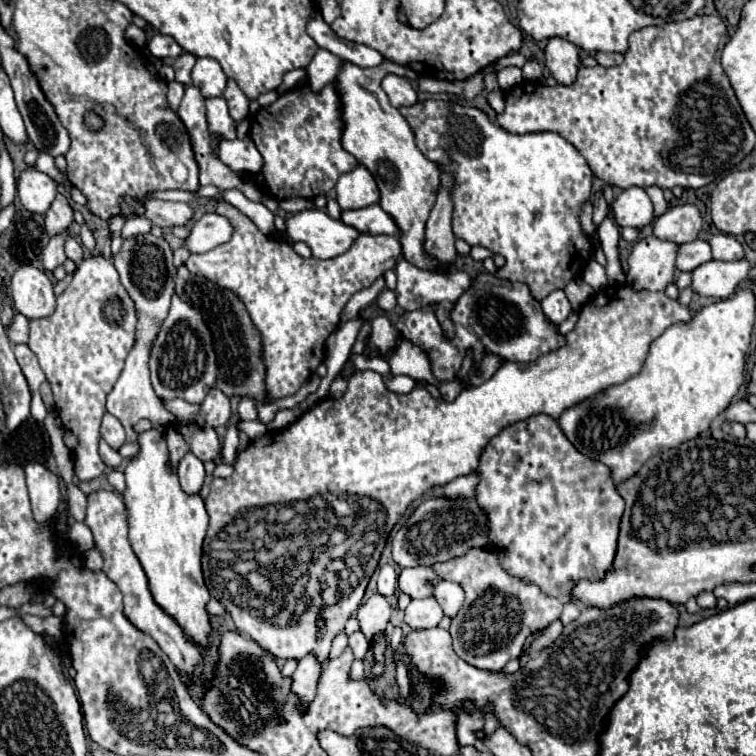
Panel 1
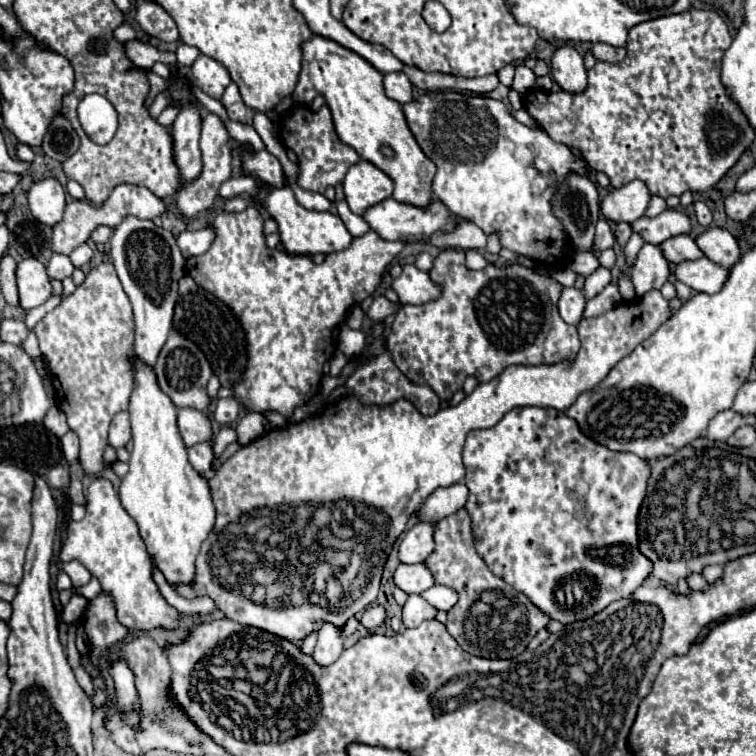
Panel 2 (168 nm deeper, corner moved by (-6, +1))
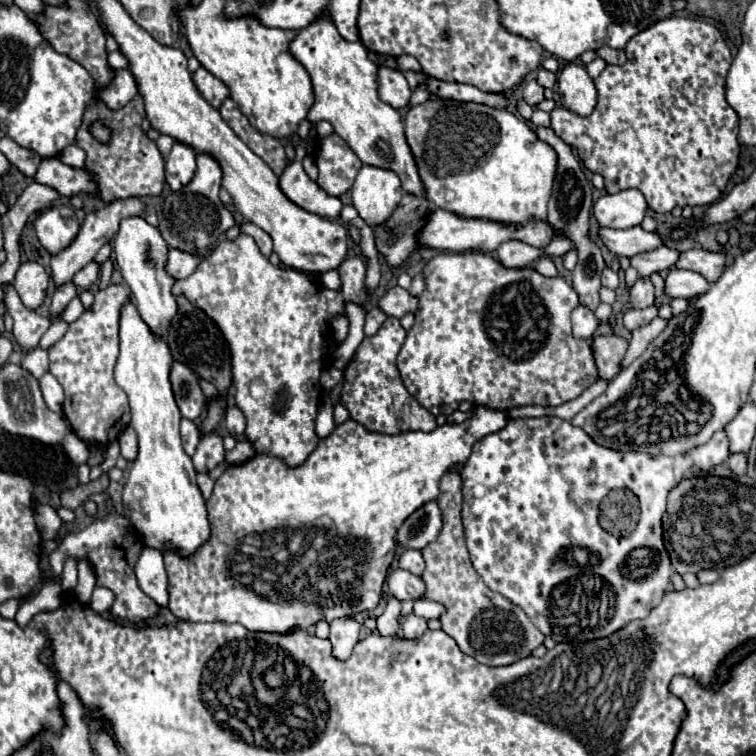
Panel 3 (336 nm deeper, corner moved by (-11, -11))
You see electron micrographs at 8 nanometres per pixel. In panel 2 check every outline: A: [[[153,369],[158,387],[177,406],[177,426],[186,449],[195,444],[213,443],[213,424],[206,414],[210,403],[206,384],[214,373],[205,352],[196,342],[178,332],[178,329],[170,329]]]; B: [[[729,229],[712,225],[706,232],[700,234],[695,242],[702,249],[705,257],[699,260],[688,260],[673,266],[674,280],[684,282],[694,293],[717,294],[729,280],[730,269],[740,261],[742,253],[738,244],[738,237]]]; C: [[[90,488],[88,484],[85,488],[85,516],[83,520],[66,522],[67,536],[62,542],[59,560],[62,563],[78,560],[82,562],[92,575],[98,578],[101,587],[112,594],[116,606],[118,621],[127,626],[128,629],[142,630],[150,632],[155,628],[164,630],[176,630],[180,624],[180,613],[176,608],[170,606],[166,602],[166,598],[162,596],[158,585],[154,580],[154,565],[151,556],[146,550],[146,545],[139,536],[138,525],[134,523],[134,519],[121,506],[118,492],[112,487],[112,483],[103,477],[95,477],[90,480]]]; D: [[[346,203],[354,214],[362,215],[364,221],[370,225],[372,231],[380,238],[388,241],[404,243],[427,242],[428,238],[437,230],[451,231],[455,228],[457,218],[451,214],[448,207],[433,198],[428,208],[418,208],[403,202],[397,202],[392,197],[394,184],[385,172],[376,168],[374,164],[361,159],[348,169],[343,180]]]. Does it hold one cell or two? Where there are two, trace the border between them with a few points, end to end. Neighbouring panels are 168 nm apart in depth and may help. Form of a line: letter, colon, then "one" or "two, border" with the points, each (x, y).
A: two, border (177, 409), (189, 406), (205, 412)
B: two, border (705, 257), (718, 263), (730, 268)
C: one
D: two, border (390, 197), (386, 197), (371, 205), (360, 214)

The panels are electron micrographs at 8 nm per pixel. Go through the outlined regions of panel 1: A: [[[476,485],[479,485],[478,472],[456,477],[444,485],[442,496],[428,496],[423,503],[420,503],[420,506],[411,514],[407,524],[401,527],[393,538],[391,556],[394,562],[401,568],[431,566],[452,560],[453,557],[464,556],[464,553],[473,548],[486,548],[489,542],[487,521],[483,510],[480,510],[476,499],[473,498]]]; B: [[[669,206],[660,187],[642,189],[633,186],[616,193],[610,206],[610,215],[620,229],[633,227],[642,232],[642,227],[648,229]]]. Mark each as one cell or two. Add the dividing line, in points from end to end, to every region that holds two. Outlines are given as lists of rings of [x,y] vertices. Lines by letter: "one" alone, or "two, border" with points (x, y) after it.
A: two, border (441, 496), (457, 497), (472, 498)
B: two, border (645, 189), (652, 203), (655, 217)

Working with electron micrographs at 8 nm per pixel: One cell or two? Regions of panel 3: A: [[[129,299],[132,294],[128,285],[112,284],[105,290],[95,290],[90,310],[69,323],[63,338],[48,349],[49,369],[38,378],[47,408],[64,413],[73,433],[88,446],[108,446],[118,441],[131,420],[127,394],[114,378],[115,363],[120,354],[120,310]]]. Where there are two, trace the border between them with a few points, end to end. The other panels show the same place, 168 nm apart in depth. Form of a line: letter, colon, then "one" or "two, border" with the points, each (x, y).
A: two, border (47, 371), (60, 383), (63, 389), (62, 412)

